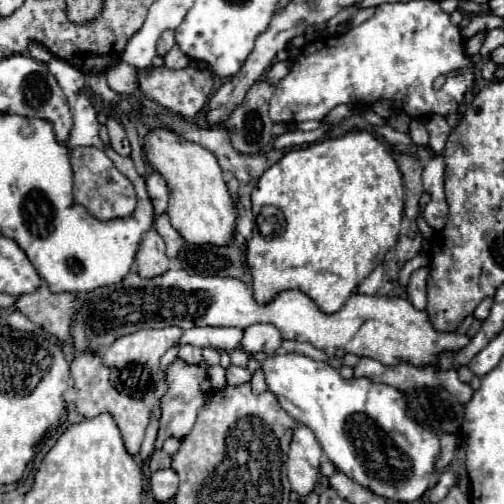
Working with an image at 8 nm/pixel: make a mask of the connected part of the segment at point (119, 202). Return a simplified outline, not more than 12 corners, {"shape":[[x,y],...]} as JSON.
{"shape":[[75,149],[75,201],[97,219],[127,217],[131,181],[99,149]]}

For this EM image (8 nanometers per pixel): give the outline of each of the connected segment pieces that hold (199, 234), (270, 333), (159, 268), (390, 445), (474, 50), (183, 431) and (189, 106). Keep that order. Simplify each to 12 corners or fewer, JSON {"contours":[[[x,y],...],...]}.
{"contours":[[[165,127],[145,135],[171,225],[227,245],[233,207],[215,155]],[[265,323],[245,329],[241,349],[279,351],[281,333]],[[147,231],[137,251],[137,273],[145,279],[169,269],[165,241]],[[301,353],[267,389],[339,471],[391,501],[435,485],[405,395]],[[485,31],[475,33],[465,41],[469,57],[479,55]],[[181,359],[167,369],[169,391],[155,449],[185,439],[209,393],[207,371]],[[193,65],[137,71],[139,89],[175,115],[193,119],[215,75]]]}

